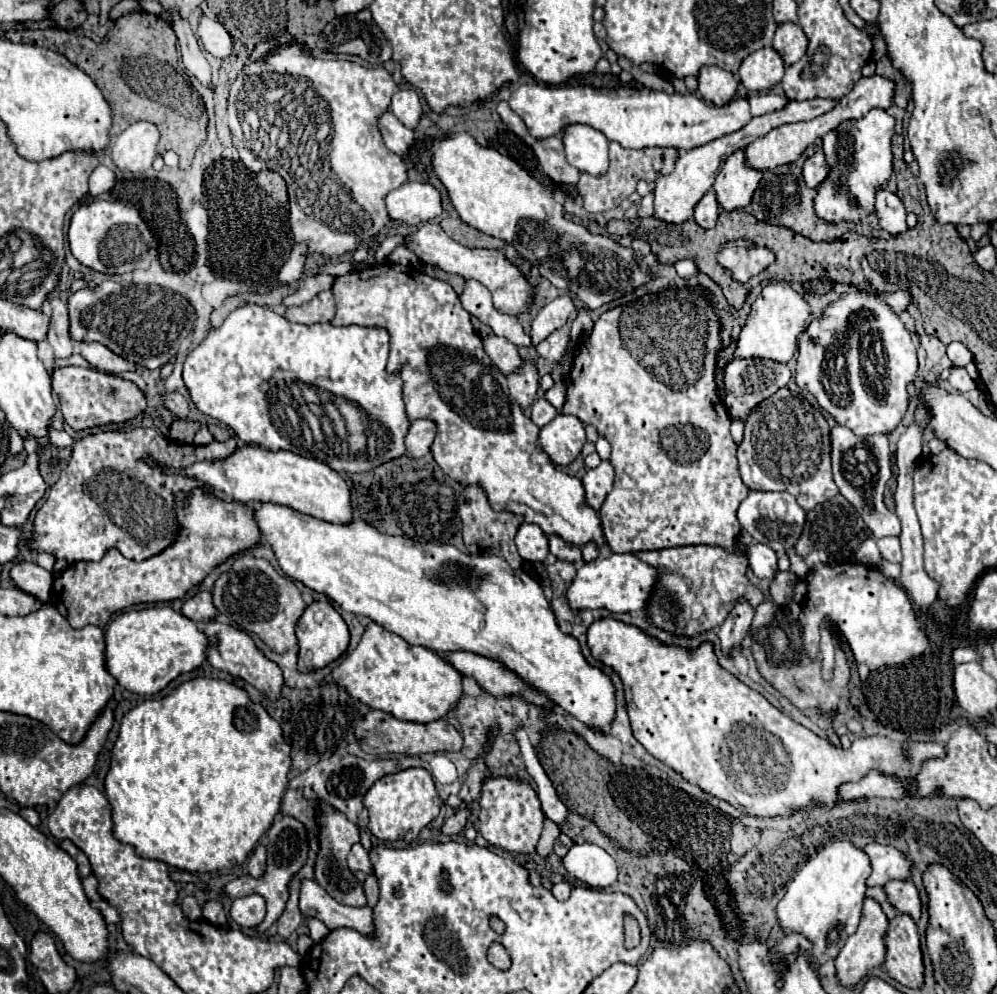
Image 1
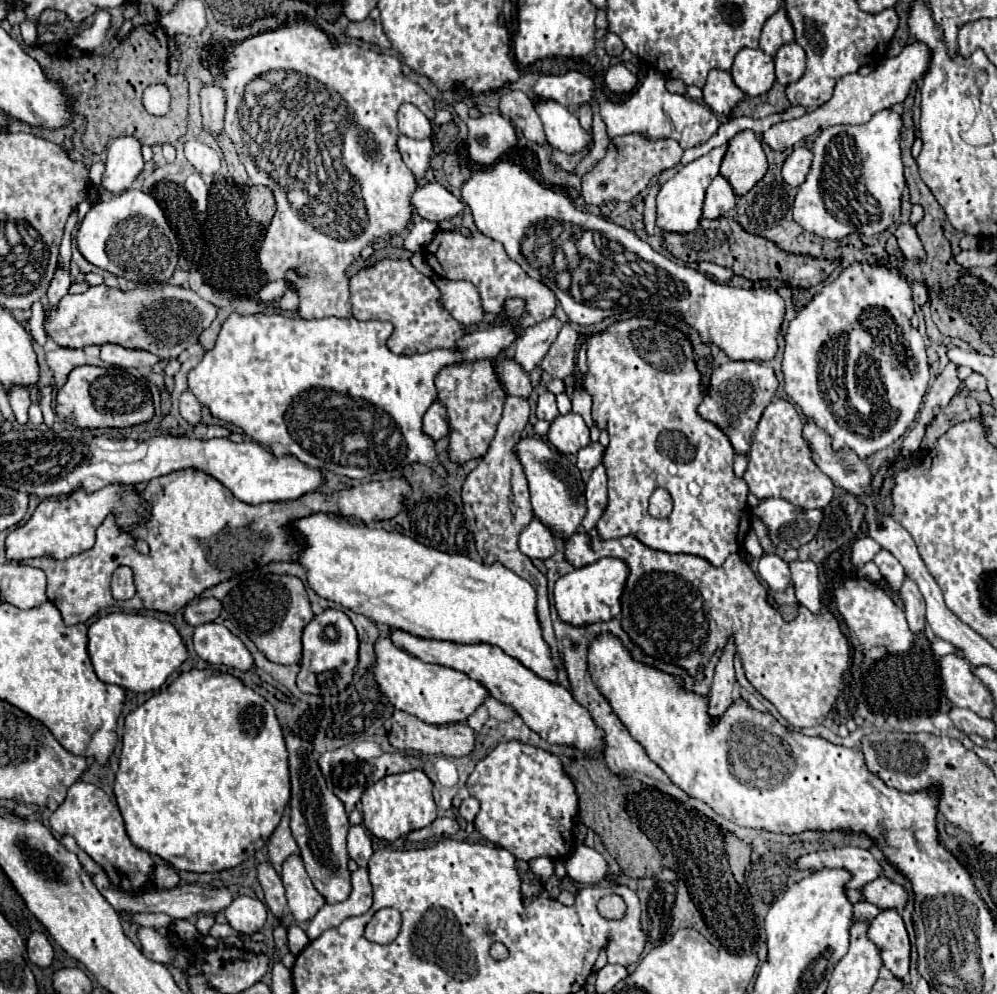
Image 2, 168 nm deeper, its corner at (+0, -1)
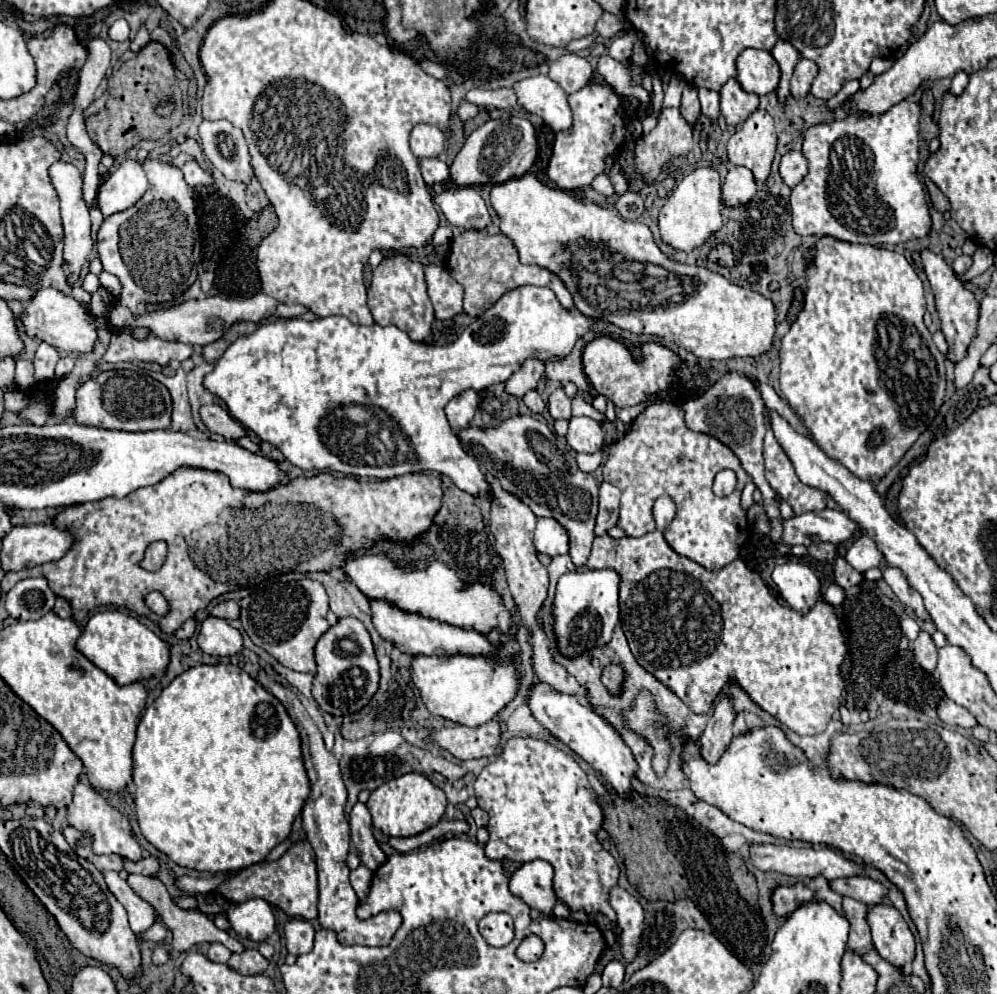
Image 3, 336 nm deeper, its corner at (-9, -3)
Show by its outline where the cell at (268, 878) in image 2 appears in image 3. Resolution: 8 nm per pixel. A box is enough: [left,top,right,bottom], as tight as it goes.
[285,920,315,956]

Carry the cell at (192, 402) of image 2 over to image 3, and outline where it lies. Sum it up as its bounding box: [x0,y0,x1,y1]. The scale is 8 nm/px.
[201,404,245,440]

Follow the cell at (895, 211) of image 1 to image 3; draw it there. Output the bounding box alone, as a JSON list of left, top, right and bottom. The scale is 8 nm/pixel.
[921,250,979,364]

